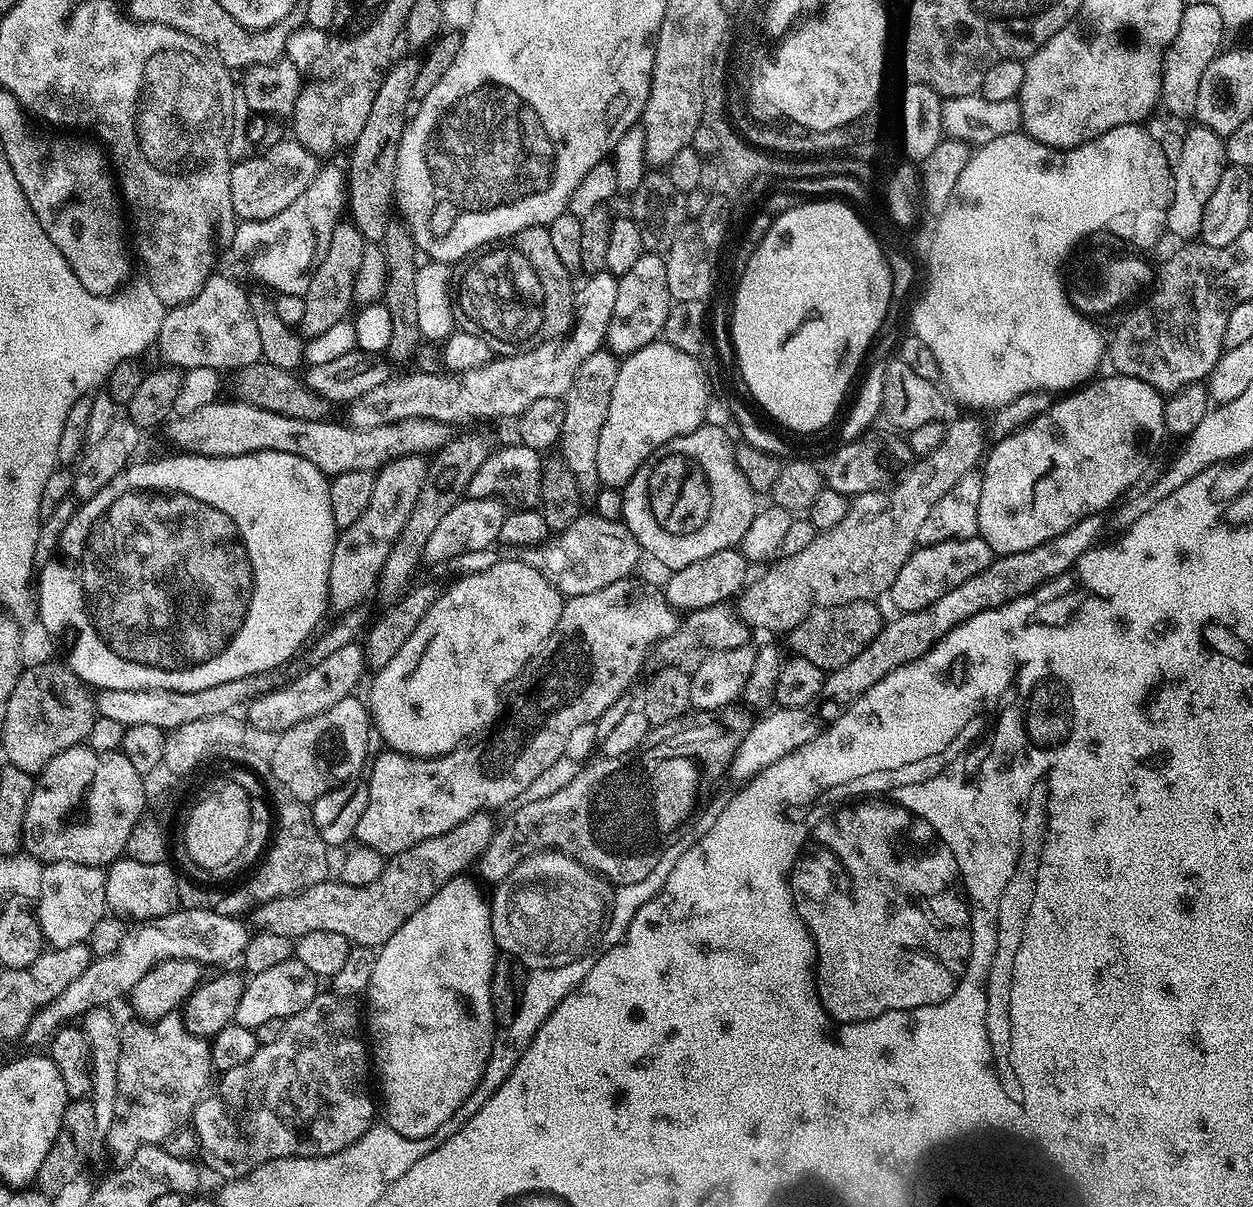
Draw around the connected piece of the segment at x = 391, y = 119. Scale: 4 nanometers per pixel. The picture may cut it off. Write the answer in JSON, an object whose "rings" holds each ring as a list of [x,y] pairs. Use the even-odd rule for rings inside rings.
{"rings":[[[409,54],[397,59],[385,71],[384,80],[378,86],[378,94],[374,94],[374,102],[370,105],[366,126],[362,126],[362,134],[358,134],[358,138],[352,143],[352,157],[346,163],[346,212],[347,215],[352,215],[349,216],[351,223],[356,225],[368,242],[383,241],[386,226],[394,218],[392,195],[398,192],[398,150],[410,119],[408,103],[413,103],[412,87],[420,69],[420,60],[414,56]]]}

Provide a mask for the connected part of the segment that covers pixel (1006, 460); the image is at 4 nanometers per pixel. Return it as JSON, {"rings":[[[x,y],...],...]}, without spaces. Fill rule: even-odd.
{"rings":[[[1111,374],[1105,380],[1093,379],[1091,382],[1075,389],[1071,394],[1064,394],[1059,397],[1038,418],[1034,418],[1026,426],[1022,426],[1014,434],[1010,434],[1005,440],[995,441],[987,453],[982,464],[982,498],[978,498],[978,535],[990,546],[990,550],[996,556],[1006,554],[1018,554],[1022,550],[1030,550],[1034,546],[1042,546],[1042,542],[1050,542],[1050,538],[1058,538],[1070,526],[1082,522],[1087,516],[1098,516],[1107,513],[1107,508],[1119,498],[1123,492],[1134,487],[1144,476],[1148,468],[1148,455],[1160,448],[1160,443],[1166,439],[1166,431],[1163,422],[1163,408],[1165,397],[1154,386],[1142,382],[1138,378],[1130,378],[1119,374]]]}

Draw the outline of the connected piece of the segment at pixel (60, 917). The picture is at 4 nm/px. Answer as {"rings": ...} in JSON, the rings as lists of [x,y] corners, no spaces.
{"rings":[[[78,862],[44,864],[41,870],[41,894],[35,909],[40,929],[51,947],[65,948],[83,944],[106,914],[106,872],[103,867]]]}

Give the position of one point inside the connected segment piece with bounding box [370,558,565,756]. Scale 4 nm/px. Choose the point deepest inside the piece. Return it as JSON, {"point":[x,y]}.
{"point":[444,685]}

